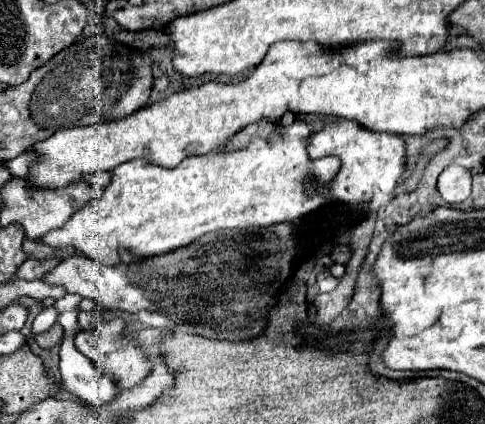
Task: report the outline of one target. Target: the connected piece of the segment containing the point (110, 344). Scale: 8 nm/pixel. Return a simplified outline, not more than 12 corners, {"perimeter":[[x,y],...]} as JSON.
{"perimeter":[[123,318],[81,330],[75,346],[111,380],[133,388],[151,364],[123,336]]}

